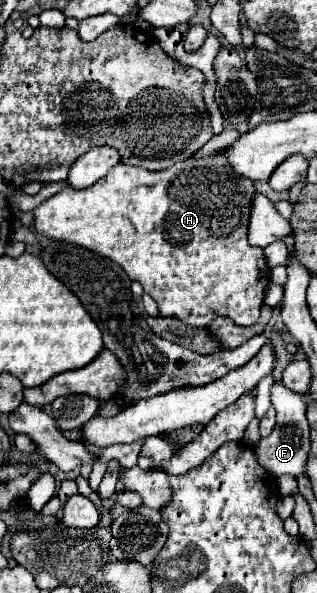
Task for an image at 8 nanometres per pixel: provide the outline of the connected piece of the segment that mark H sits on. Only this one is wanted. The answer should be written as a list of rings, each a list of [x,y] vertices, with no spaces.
[[[191,156],[163,172],[117,164],[93,186],[83,190],[67,186],[41,202],[33,208],[33,220],[41,236],[87,248],[117,262],[131,280],[141,282],[143,290],[155,298],[161,316],[175,316],[191,326],[207,326],[217,316],[229,316],[241,326],[251,326],[259,318],[263,292],[271,278],[263,248],[249,246],[245,238],[253,192],[253,182],[237,178],[217,156]]]

